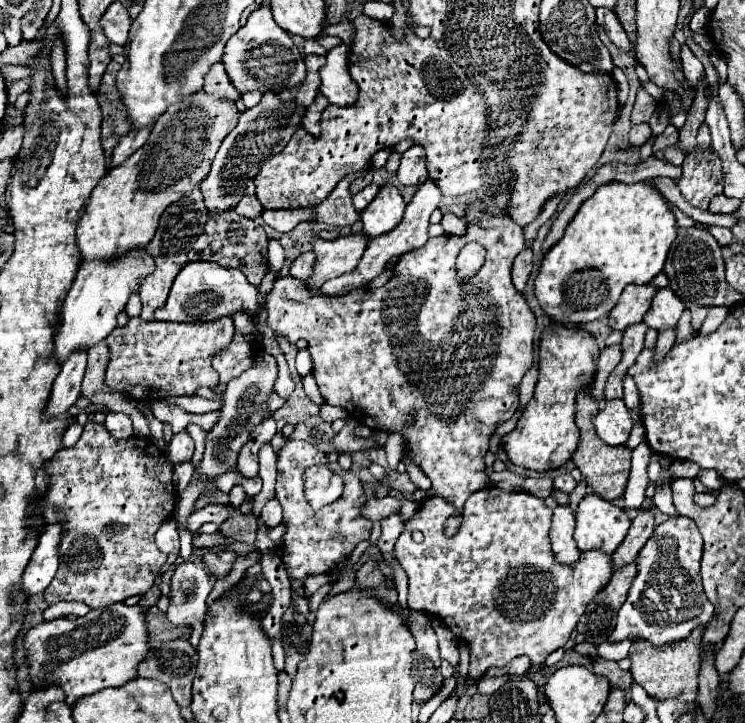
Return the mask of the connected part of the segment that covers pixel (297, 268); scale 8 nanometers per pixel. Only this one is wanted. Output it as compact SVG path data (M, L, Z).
M306 252L293 261L289 275L293 278L306 280L311 276L315 264L315 254Z

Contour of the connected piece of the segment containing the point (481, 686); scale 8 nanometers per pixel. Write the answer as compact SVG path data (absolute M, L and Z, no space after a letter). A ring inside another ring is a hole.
M483 676L483 678L477 682L477 690L479 690L481 694L493 694L493 692L497 692L497 690L503 686L505 680L507 680L507 678L489 678L489 676Z

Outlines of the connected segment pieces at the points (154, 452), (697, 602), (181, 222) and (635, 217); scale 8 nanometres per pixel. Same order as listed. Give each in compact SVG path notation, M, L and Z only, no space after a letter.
M87 422L77 444L55 452L55 456L45 462L45 470L49 472L49 486L37 500L37 504L43 506L39 506L35 518L61 526L61 564L51 588L45 592L45 602L55 604L59 600L77 600L85 602L89 608L105 608L123 602L129 596L145 594L167 562L167 556L155 546L155 530L175 510L173 468L165 452L161 452L149 438L131 436L127 440L115 440L103 424Z
M675 516L655 526L653 536L637 554L637 578L629 588L629 598L619 610L617 626L609 642L647 640L653 646L665 646L685 640L697 626L707 626L713 618L713 604L701 586L701 552L701 534L687 516Z
M199 186L189 196L181 198L177 204L171 204L163 212L159 228L155 232L155 238L145 248L147 254L155 260L155 270L153 270L153 274L145 276L139 284L139 296L141 296L141 306L143 306L141 318L143 320L153 320L153 312L165 304L171 284L173 284L175 276L179 274L179 270L183 268L183 264L187 262L187 252L193 248L193 242L197 240L199 234L203 234L203 226L207 220L209 220L209 212L205 212L205 204L203 204L203 196L201 196Z
M647 182L635 184L601 184L595 196L591 196L577 212L577 216L567 224L563 238L549 248L541 260L539 274L533 282L535 296L541 304L541 310L559 324L587 324L597 318L607 316L617 304L623 288L627 284L647 284L661 270L667 260L667 252L677 236L675 214L669 208L669 202L663 194Z

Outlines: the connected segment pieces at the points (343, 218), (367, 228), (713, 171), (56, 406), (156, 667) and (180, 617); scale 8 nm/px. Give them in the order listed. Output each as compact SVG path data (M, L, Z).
M359 171L341 178L337 188L319 204L315 220L331 224L331 226L353 226L359 220L359 212L353 206L353 198L351 198L349 187L354 179L366 172Z
M381 186L381 192L361 212L363 234L367 240L389 234L403 220L405 202L395 186Z
M695 148L691 154L687 154L683 162L683 174L677 184L679 184L683 198L691 206L699 210L707 210L711 198L723 192L719 156L717 154L711 156Z
M87 350L73 352L73 356L69 356L69 360L65 360L59 376L55 378L55 382L51 386L51 396L43 410L43 418L53 418L59 414L65 414L77 402L85 364L87 364Z
M187 640L163 642L159 646L159 660L157 650L151 648L137 666L137 674L141 678L157 678L159 682L167 684L175 702L179 706L191 704L191 682L195 676L197 666L197 652L189 646Z
M193 550L193 556L175 570L171 578L173 602L167 610L167 618L171 624L187 624L199 632L203 628L207 612L205 600L215 584L215 578L201 562L201 554L203 550Z

